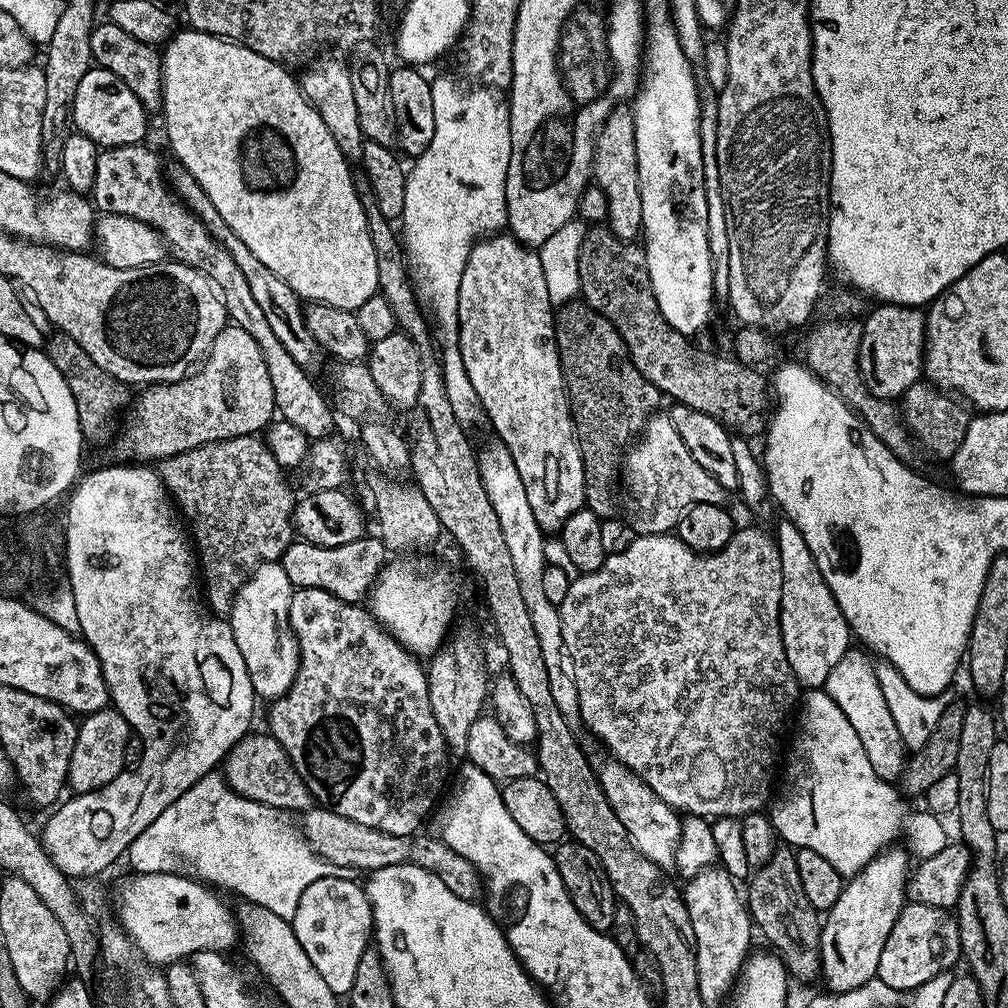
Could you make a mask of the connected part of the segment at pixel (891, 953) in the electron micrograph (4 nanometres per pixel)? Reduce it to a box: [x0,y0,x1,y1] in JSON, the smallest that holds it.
[876,902,960,994]

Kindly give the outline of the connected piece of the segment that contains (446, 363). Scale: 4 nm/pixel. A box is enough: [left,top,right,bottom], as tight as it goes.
[402,76,512,426]

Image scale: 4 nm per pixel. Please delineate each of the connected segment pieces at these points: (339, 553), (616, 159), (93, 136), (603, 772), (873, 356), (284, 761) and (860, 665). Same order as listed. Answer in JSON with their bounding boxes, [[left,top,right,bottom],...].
[[279,534,386,604],[592,106,643,241],[72,66,150,149],[594,754,683,871],[858,304,926,401],[222,734,314,814],[823,647,906,782]]

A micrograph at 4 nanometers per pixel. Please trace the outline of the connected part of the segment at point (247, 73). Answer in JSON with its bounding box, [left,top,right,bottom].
[162,30,378,310]

